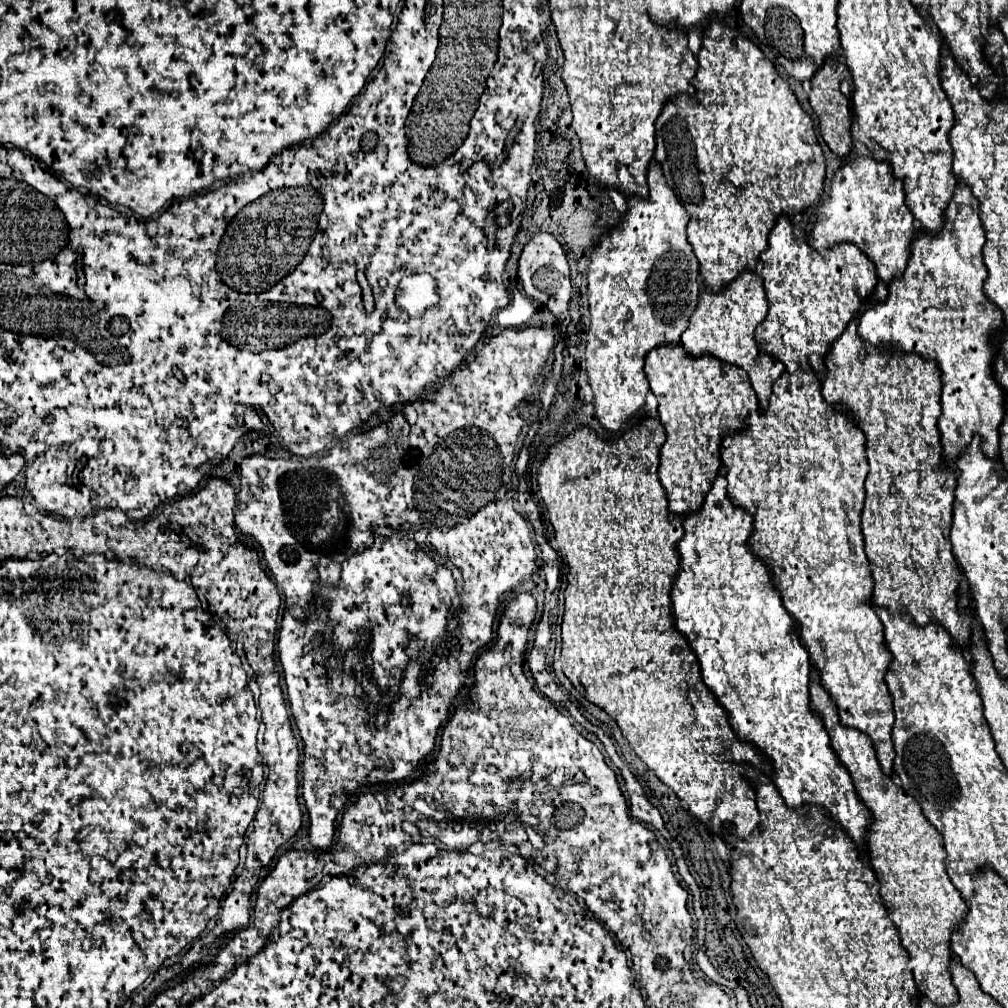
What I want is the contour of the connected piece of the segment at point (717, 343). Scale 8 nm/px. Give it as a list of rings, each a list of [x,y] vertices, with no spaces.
[[[746,270],[722,292],[704,290],[690,316],[688,328],[682,332],[682,344],[690,354],[700,356],[702,352],[710,352],[714,358],[740,366],[750,376],[750,382],[758,394],[758,402],[768,400],[774,382],[782,374],[782,364],[766,352],[760,352],[754,340],[754,330],[766,318],[766,312],[768,300],[764,294],[764,280],[758,272]]]

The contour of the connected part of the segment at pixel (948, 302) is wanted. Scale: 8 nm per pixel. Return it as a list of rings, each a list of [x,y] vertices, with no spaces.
[[[964,182],[956,184],[956,190],[952,194],[952,200],[948,202],[944,210],[944,226],[940,232],[918,232],[916,238],[910,244],[910,260],[900,278],[894,278],[888,284],[888,298],[884,302],[872,304],[866,308],[860,316],[858,334],[862,340],[870,344],[892,344],[894,348],[902,352],[914,352],[922,358],[936,360],[940,364],[942,374],[942,416],[940,416],[940,434],[942,434],[942,446],[944,456],[950,464],[956,462],[956,456],[960,456],[966,450],[966,444],[970,444],[972,436],[982,436],[982,450],[990,458],[998,458],[998,426],[1004,418],[1004,392],[996,384],[992,376],[992,358],[996,352],[996,346],[992,342],[994,328],[1002,328],[1002,310],[994,306],[990,300],[986,300],[986,294],[982,290],[984,280],[988,276],[984,260],[982,260],[982,246],[984,246],[984,226],[978,218],[978,198],[972,194],[970,186]]]

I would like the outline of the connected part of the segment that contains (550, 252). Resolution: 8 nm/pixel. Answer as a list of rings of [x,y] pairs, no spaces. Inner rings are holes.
[[[542,232],[530,238],[530,242],[524,246],[522,256],[520,256],[518,278],[524,286],[524,292],[530,298],[540,300],[556,316],[558,324],[568,318],[568,302],[570,302],[570,292],[572,292],[570,268],[568,268],[568,260],[560,242],[552,234]]]

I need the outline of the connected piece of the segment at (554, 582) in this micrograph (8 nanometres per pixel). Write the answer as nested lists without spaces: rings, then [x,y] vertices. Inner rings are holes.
[[[542,564],[542,570],[546,574],[546,592],[554,592],[558,586],[558,564]]]

